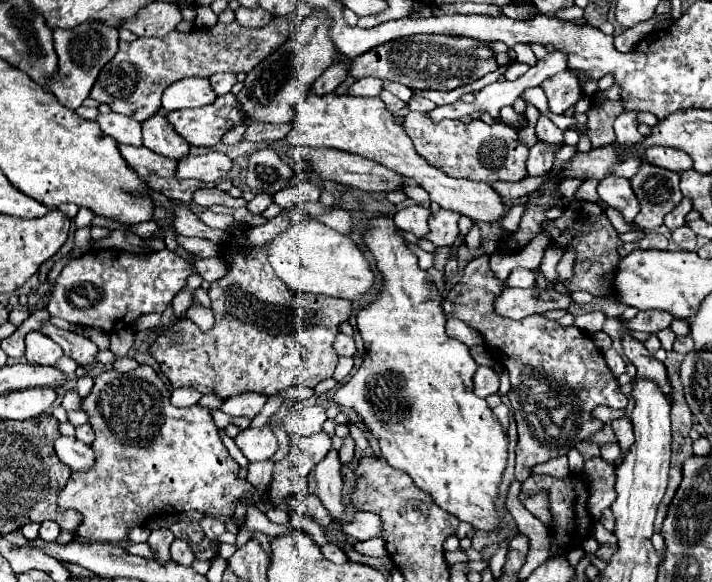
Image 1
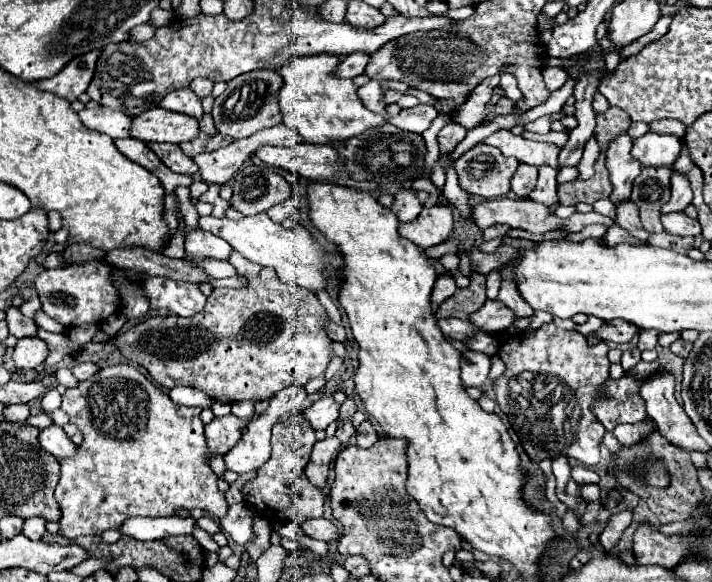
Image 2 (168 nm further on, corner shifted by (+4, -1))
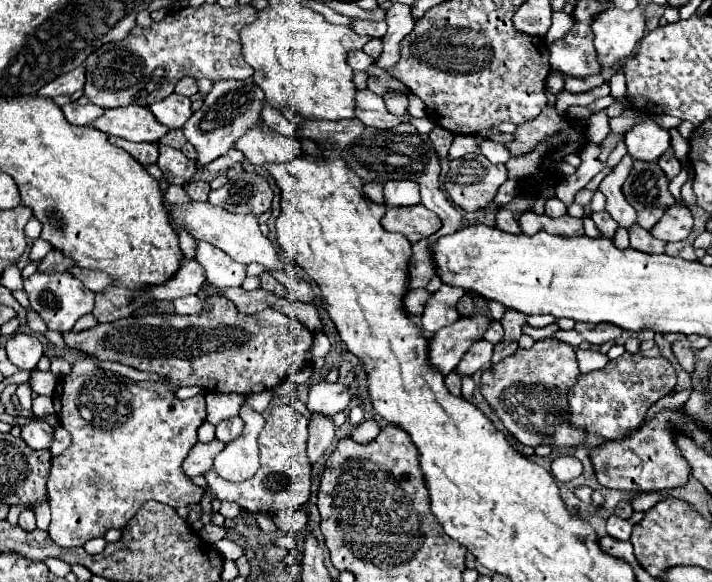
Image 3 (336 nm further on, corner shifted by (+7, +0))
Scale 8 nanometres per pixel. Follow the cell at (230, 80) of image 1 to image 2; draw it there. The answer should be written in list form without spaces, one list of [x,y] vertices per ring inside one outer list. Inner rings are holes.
[[[195,78],[195,80],[189,84],[189,88],[191,88],[199,98],[203,98],[203,96],[209,96],[209,94],[211,94],[213,82],[211,82],[209,78]]]

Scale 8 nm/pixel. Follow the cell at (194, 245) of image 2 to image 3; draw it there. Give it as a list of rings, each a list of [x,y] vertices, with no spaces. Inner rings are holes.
[[[206,241],[196,243],[196,261],[202,265],[208,283],[216,287],[240,287],[246,277],[246,265],[240,265]]]

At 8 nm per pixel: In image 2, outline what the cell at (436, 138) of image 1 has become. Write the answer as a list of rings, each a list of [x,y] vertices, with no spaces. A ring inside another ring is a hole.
[[[485,144],[473,146],[455,160],[459,186],[485,200],[495,200],[509,192],[517,166],[519,162],[515,158],[505,158],[497,148]]]

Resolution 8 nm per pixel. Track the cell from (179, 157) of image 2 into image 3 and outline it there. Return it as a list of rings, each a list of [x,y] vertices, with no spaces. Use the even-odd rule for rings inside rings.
[[[158,143],[158,151],[160,151],[158,167],[162,169],[168,183],[184,185],[198,171],[198,165],[194,161],[190,161],[182,151],[168,147],[168,145],[162,145],[162,143]]]

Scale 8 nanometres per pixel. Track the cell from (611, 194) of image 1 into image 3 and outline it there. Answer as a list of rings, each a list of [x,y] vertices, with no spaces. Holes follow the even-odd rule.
[[[634,223],[630,229],[630,247],[644,251],[644,253],[664,253],[664,241],[656,239],[650,235],[650,231],[646,231],[644,227],[640,227],[638,223]]]

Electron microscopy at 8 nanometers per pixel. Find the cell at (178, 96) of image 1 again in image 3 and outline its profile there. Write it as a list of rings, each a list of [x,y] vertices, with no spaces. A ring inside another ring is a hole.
[[[172,93],[166,99],[152,103],[150,111],[162,125],[166,125],[170,129],[180,129],[192,115],[192,103],[188,97]]]

